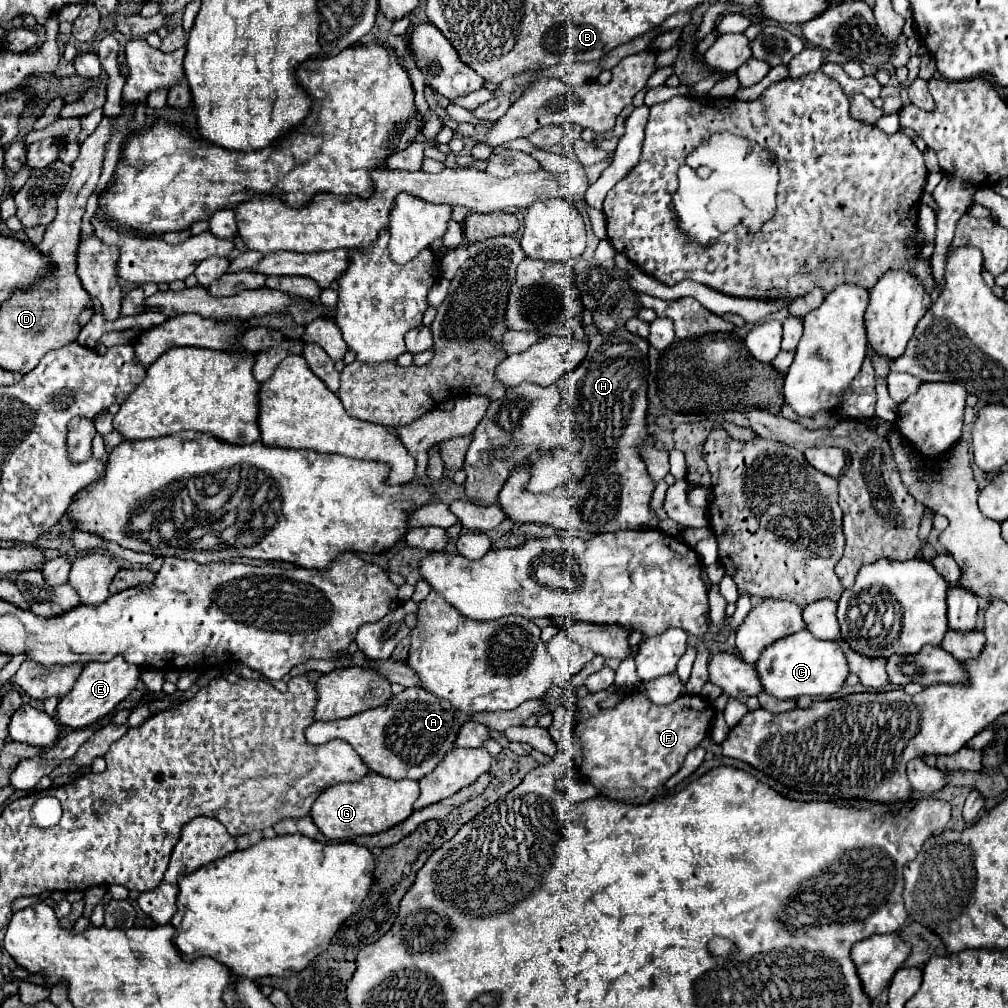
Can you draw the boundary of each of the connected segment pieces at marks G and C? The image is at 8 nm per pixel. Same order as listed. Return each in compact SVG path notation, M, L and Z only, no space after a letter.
M368 772L360 782L338 784L318 796L312 806L312 820L328 840L348 840L352 836L378 834L404 822L412 814L412 804L418 798L416 780L392 780Z
M808 630L790 634L776 640L770 648L762 650L762 656L754 662L758 678L766 694L784 698L800 696L830 696L838 692L848 676L848 662L836 640L818 640Z

